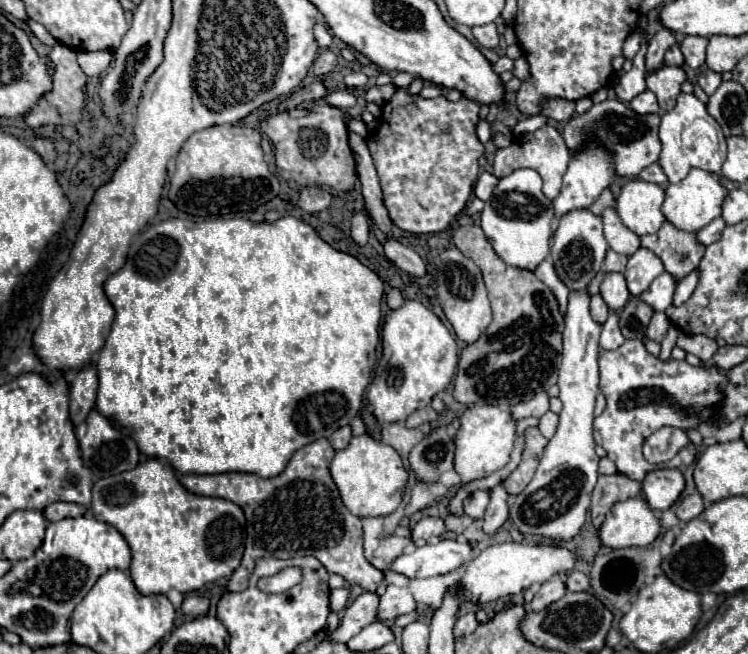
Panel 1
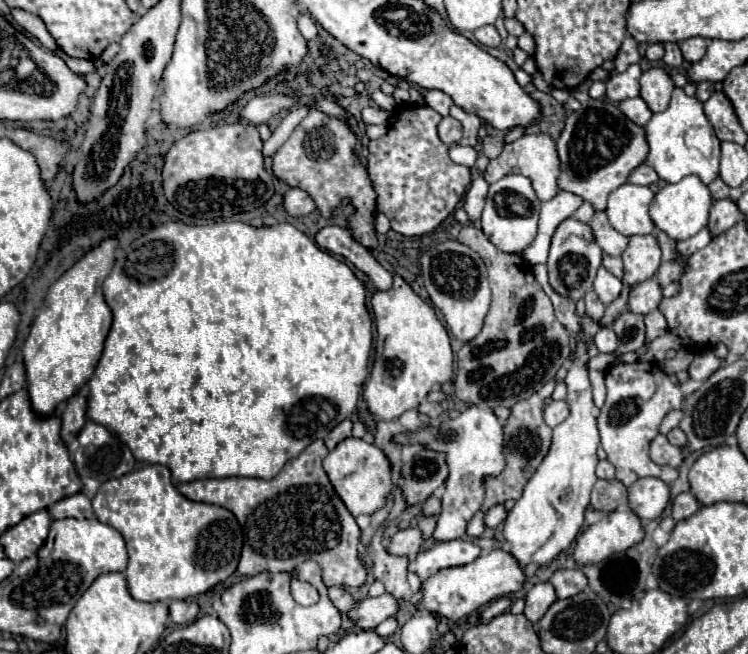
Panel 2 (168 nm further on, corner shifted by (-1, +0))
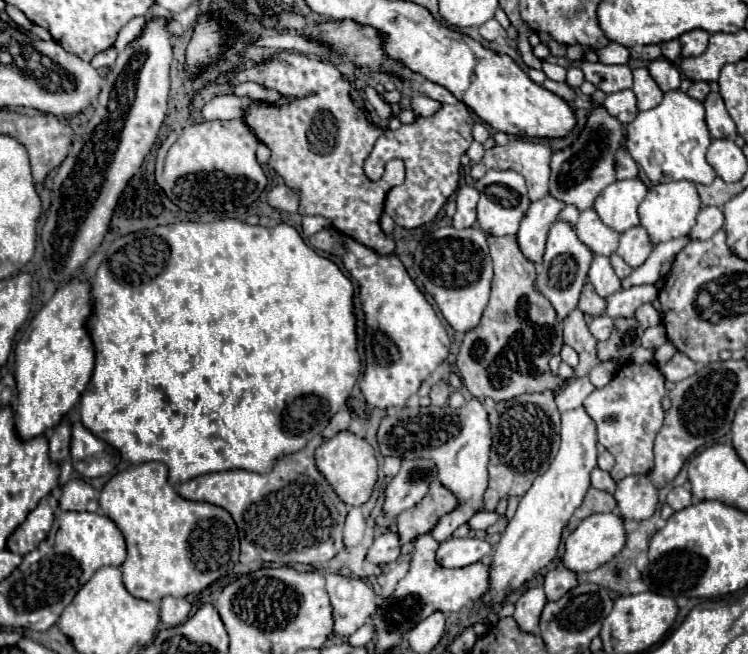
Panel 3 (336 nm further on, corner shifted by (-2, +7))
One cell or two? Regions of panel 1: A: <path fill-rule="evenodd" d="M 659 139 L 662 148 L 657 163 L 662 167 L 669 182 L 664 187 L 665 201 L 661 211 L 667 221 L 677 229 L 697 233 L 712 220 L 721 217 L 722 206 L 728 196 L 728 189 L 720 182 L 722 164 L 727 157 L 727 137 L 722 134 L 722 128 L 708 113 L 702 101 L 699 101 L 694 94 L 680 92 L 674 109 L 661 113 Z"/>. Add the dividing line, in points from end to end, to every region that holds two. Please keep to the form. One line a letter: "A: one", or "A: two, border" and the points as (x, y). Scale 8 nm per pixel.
A: two, border (719, 174), (693, 167), (686, 176), (669, 184)

